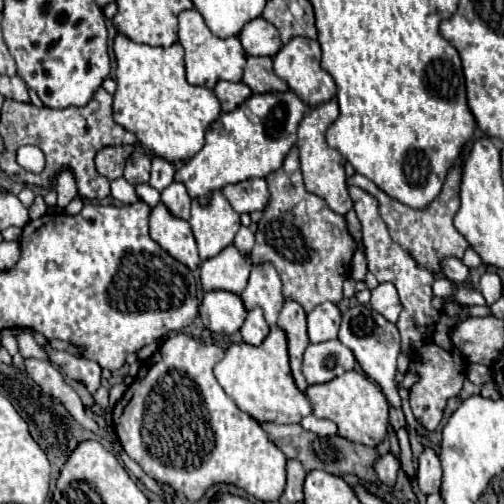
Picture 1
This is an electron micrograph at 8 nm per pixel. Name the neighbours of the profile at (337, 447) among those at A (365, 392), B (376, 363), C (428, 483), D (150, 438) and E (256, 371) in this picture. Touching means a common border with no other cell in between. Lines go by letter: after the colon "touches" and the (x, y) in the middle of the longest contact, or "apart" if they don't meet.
A: touches (355, 441)
B: apart
C: apart
D: touches (273, 440)
E: touches (280, 423)

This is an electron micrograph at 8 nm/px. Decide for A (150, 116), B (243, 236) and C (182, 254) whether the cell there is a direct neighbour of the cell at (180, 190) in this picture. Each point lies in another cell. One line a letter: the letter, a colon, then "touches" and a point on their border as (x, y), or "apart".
A: apart
B: apart
C: touches (171, 211)

